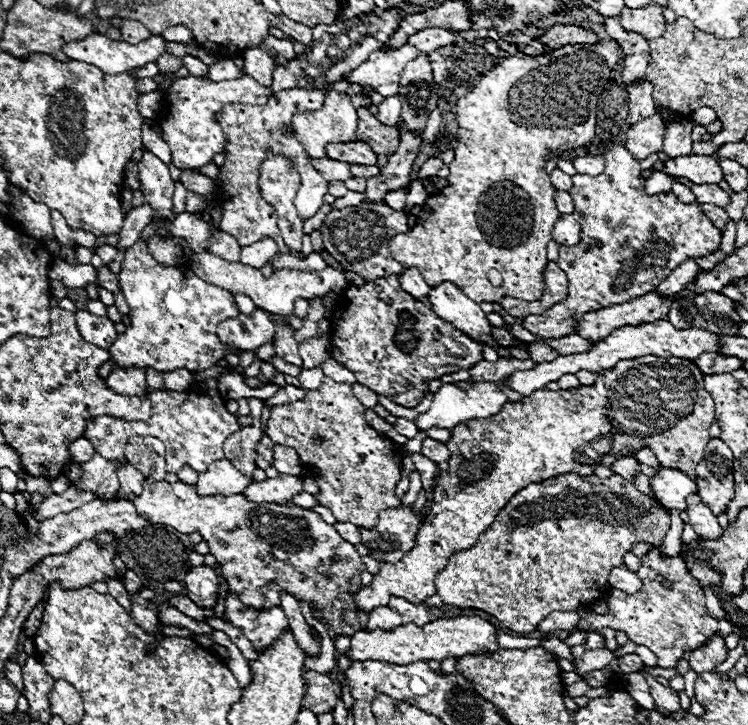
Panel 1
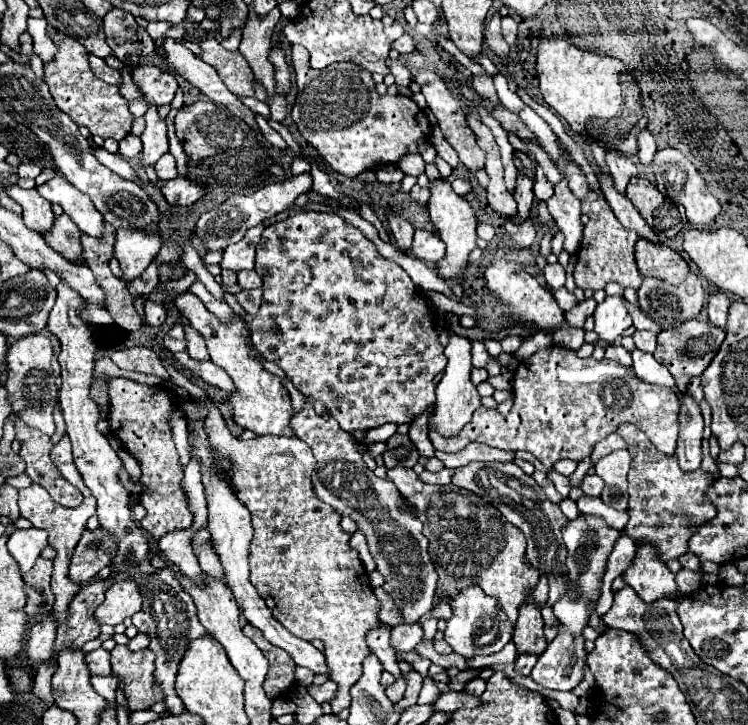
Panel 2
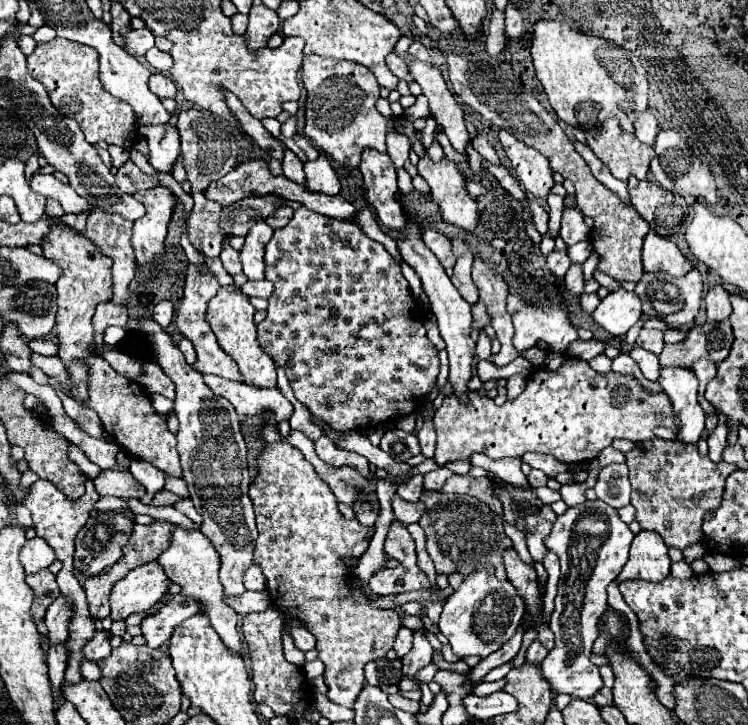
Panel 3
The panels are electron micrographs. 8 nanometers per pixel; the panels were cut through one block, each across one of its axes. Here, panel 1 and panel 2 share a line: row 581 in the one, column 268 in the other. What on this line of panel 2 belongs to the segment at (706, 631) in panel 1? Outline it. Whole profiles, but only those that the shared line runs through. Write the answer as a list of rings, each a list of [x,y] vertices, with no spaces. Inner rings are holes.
[[[246,624],[242,628],[242,632],[264,652],[264,656],[268,658],[270,662],[270,668],[268,668],[268,674],[266,674],[266,680],[264,680],[264,690],[268,694],[268,698],[278,698],[278,696],[284,696],[288,692],[288,688],[294,684],[294,662],[292,662],[292,656],[278,648],[278,646],[272,646],[262,634],[260,630],[256,630],[256,626],[252,624]]]

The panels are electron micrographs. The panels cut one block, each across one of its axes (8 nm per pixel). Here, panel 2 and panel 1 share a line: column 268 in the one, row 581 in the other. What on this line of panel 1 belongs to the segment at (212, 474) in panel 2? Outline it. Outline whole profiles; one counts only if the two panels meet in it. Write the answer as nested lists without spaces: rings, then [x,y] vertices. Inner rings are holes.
[[[620,566],[620,568],[614,568],[610,574],[610,588],[624,590],[626,594],[636,594],[642,588],[642,580],[638,578],[636,572]]]

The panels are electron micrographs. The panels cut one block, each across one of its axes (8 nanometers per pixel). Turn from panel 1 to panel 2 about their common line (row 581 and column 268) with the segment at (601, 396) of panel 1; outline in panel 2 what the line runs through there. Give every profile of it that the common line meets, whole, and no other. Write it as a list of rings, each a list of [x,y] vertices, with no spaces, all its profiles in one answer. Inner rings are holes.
[[[184,292],[178,294],[174,298],[174,306],[178,308],[178,312],[182,316],[188,318],[190,326],[196,328],[208,346],[210,352],[210,360],[224,368],[228,372],[228,376],[234,382],[234,392],[230,394],[230,408],[234,412],[234,422],[240,428],[246,428],[258,436],[262,434],[280,434],[280,436],[296,436],[292,434],[292,426],[290,420],[296,414],[292,408],[292,400],[288,396],[288,390],[284,388],[282,380],[270,372],[266,372],[262,368],[262,364],[250,354],[248,350],[248,328],[246,324],[236,316],[230,328],[224,328],[218,318],[214,314],[210,314],[206,310],[206,306],[200,302],[200,298],[196,298],[192,292]]]

